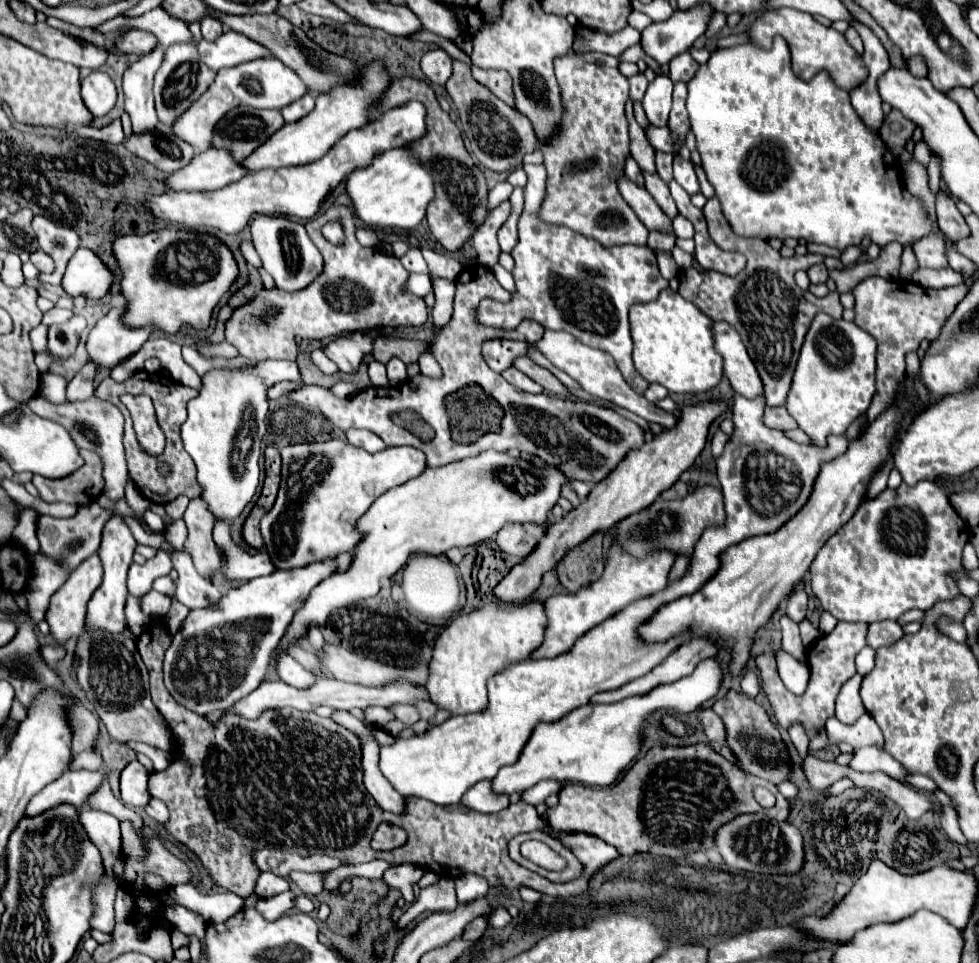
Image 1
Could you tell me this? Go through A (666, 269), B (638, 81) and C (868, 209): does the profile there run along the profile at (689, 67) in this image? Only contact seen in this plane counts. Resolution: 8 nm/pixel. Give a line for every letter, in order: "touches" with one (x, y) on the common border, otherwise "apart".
A: apart
B: apart
C: touches (694, 75)

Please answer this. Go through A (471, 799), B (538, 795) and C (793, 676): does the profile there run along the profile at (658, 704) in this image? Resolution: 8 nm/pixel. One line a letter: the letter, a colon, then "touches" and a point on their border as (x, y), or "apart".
A: touches (495, 791)
B: touches (542, 780)
C: apart

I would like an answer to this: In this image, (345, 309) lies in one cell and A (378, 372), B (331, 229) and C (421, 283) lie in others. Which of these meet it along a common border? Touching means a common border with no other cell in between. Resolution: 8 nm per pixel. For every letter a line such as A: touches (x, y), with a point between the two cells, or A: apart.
A: apart
B: touches (343, 230)
C: touches (410, 291)

